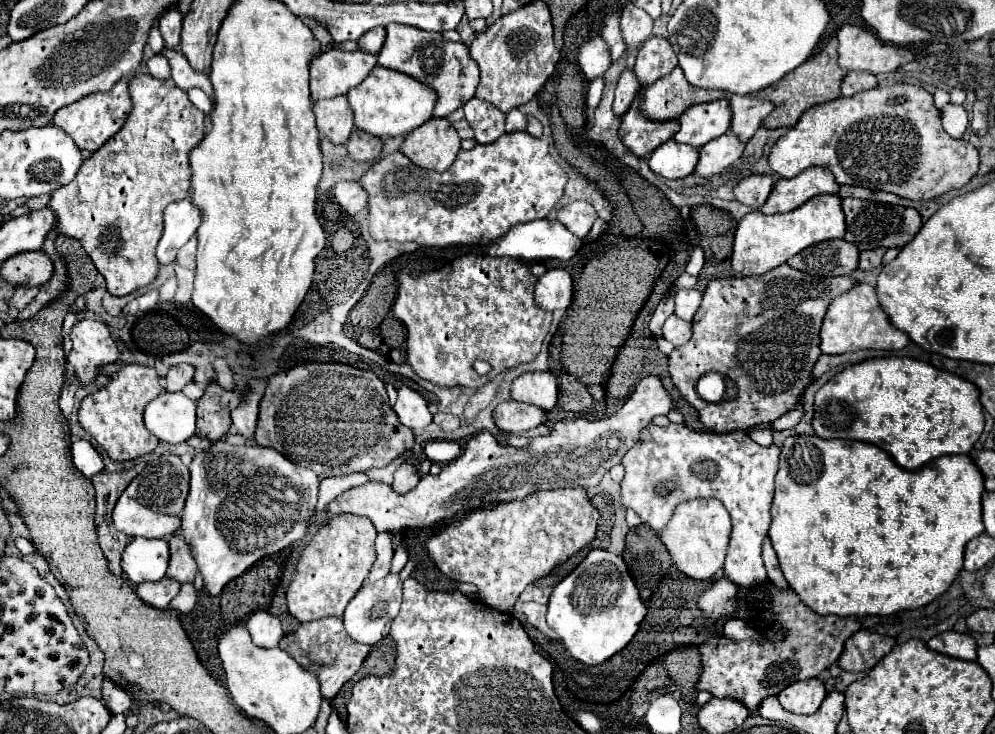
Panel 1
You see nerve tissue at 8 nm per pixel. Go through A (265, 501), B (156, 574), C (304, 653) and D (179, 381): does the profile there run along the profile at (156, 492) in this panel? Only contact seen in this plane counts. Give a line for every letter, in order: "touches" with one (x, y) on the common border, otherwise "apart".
A: touches (185, 499)
B: touches (148, 538)
C: apart
D: apart

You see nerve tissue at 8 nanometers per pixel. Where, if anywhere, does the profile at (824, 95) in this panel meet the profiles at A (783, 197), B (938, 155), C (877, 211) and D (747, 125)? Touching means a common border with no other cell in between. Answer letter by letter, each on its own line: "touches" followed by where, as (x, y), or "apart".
A: apart
B: touches (812, 106)
C: apart
D: touches (771, 102)

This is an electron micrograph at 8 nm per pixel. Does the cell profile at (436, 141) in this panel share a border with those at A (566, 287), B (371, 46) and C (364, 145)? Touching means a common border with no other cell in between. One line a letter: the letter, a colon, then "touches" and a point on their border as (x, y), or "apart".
A: apart
B: apart
C: apart

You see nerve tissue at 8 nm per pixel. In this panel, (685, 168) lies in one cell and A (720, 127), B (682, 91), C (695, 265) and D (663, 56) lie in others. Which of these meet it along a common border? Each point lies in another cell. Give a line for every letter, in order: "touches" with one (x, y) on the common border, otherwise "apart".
A: touches (686, 143)
B: apart
C: apart
D: apart

